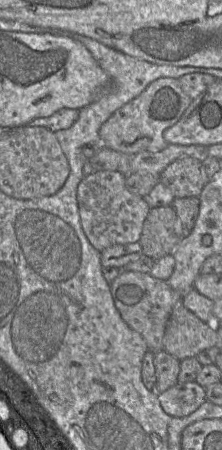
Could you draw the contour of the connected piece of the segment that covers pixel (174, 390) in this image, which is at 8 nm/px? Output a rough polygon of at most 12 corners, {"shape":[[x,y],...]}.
{"shape":[[196,382],[176,383],[158,394],[166,414],[182,418],[206,401]]}

